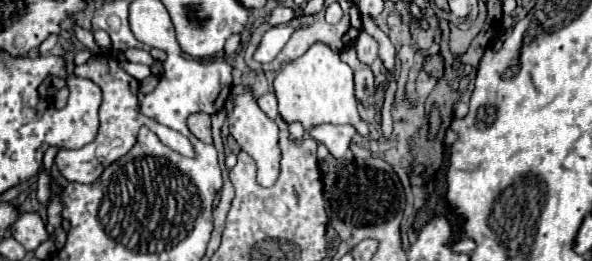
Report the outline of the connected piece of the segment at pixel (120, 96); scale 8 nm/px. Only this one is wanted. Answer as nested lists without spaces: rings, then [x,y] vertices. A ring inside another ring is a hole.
[[[93,55],[87,63],[75,67],[75,75],[83,73],[83,77],[91,79],[97,83],[103,91],[103,103],[99,111],[99,135],[93,143],[73,149],[73,151],[59,151],[55,157],[55,165],[59,173],[67,181],[77,181],[77,183],[93,183],[99,179],[103,169],[123,157],[137,141],[137,133],[141,127],[141,113],[139,113],[139,103],[137,103],[137,93],[139,93],[139,81],[131,77],[115,57],[109,55]]]

